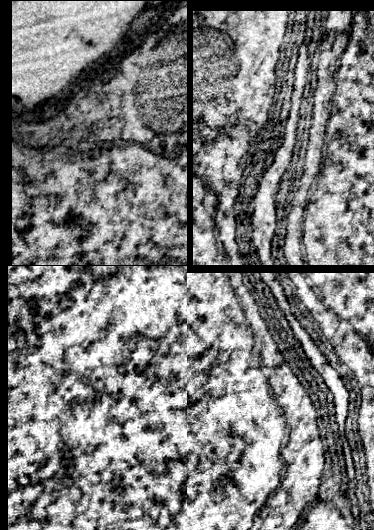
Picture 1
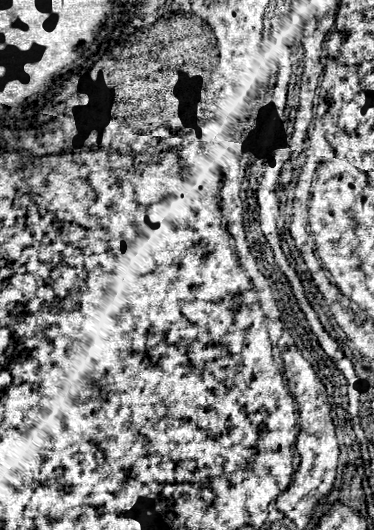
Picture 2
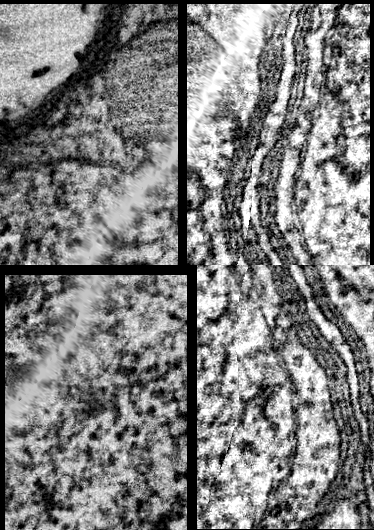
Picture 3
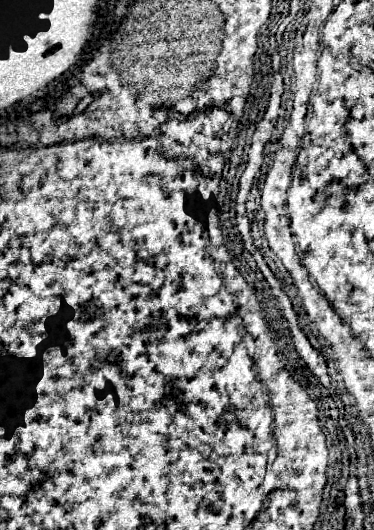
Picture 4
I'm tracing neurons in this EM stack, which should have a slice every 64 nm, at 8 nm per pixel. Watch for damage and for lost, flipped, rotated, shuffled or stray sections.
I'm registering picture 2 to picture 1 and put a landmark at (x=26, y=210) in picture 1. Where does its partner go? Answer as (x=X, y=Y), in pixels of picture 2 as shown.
(x=20, y=218)

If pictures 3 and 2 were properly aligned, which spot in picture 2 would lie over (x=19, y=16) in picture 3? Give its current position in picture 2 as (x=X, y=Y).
(x=21, y=0)

